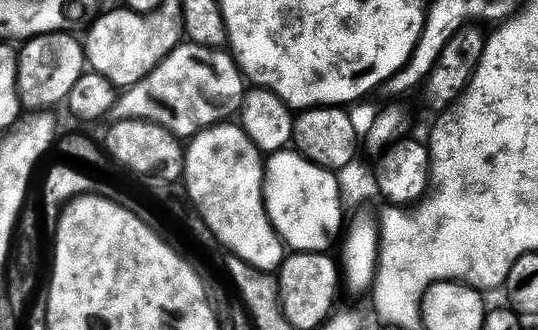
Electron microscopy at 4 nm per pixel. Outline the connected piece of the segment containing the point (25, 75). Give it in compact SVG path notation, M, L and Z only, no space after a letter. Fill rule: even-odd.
M74 33L39 34L22 43L19 55L19 101L28 111L47 112L58 104L66 103L73 84L81 80L88 69L87 55L82 41Z

